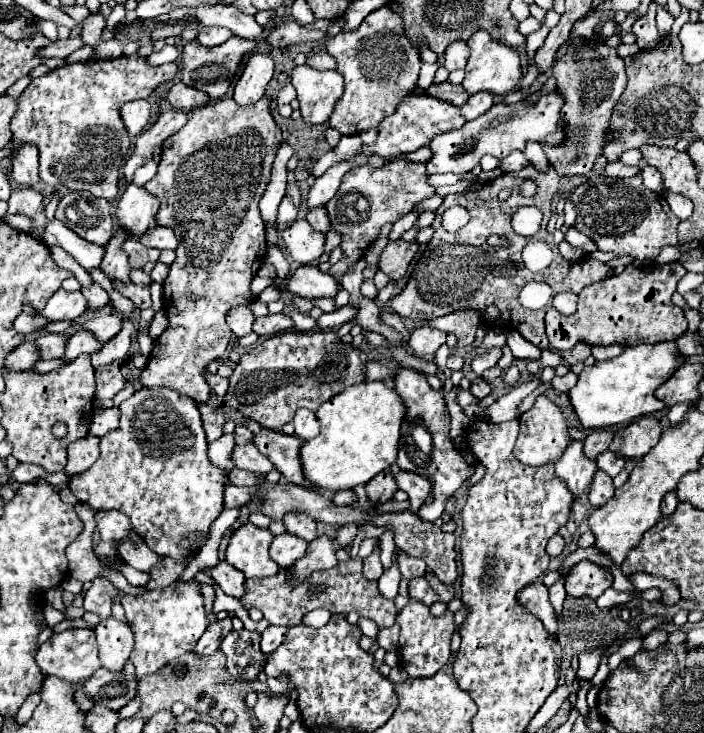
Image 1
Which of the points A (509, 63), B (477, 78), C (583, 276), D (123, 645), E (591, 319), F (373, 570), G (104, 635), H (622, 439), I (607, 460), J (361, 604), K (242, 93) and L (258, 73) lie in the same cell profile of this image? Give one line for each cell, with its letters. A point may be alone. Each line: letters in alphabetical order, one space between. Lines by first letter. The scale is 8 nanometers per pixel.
A B
C
D G
E
F
H
I
J
K L

